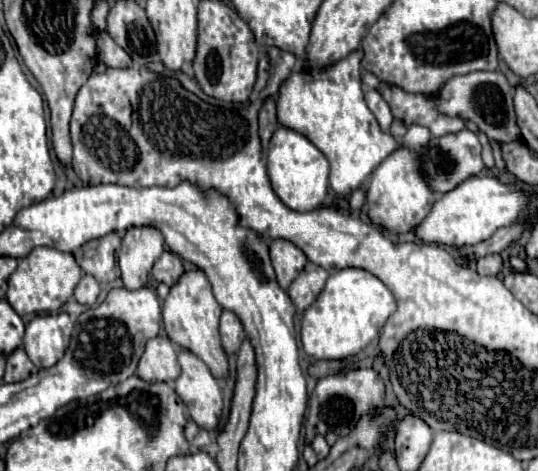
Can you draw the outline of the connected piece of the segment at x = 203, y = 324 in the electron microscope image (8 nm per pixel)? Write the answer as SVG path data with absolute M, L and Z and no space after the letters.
M200 269L186 271L178 279L178 283L170 287L170 293L162 305L162 315L164 315L166 335L170 337L172 343L176 343L180 349L190 351L196 357L200 357L216 379L228 377L230 363L222 349L222 341L220 341L220 333L218 333L218 321L222 315L222 307L218 305L214 293L212 293L210 281L206 279L206 275Z

